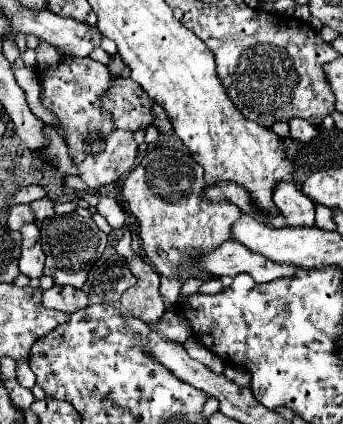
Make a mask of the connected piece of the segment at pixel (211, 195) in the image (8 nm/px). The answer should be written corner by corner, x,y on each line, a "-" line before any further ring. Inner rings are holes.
219,183
215,187
209,187
209,193
205,195
209,201
227,201
227,203
233,203
235,207
241,209
241,213
251,213
257,221
263,221
265,225
273,225
273,227
285,227
285,219
283,215
277,215
275,219
267,219
263,213
255,211
251,199
249,199
249,193
237,185
237,183

